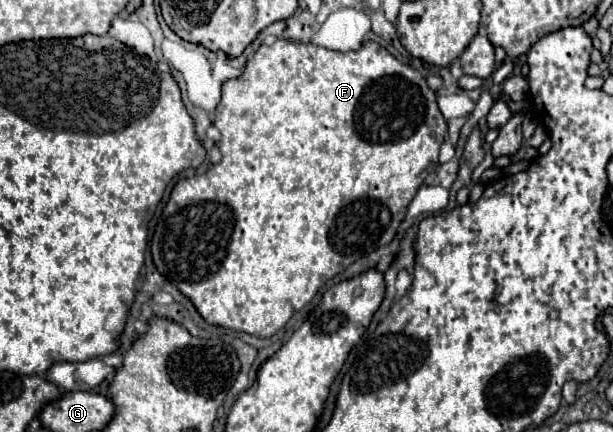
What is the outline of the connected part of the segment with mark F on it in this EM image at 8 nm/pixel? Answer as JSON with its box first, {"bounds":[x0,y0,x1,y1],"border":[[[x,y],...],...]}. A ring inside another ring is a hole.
{"bounds":[151,40,447,338],"border":[[[275,40],[269,46],[263,44],[245,64],[243,74],[223,84],[221,102],[213,112],[213,126],[221,132],[217,148],[223,158],[205,174],[183,178],[173,186],[151,236],[151,256],[159,274],[163,274],[181,290],[183,296],[193,302],[207,324],[247,332],[259,338],[271,338],[297,310],[311,302],[311,298],[325,286],[327,280],[343,272],[361,256],[389,244],[395,238],[397,226],[407,214],[409,202],[417,194],[419,186],[427,180],[427,176],[431,176],[439,166],[437,156],[447,132],[447,122],[437,108],[437,96],[427,86],[425,78],[411,66],[395,60],[377,42],[367,42],[361,50],[355,52],[335,52],[323,46],[301,42],[295,44],[289,40]]]}

